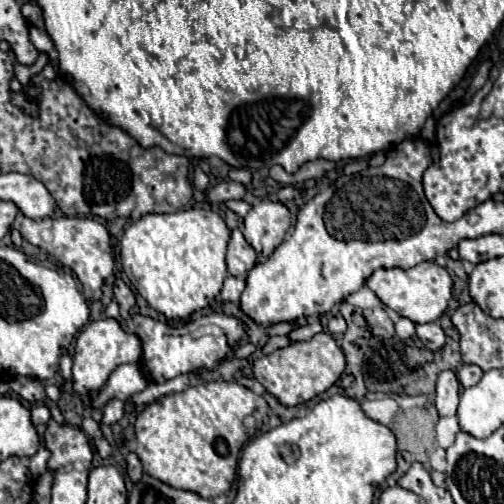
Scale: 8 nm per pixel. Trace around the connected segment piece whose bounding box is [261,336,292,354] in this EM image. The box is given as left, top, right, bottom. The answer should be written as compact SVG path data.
M273 336L270 338L268 343L261 348L261 351L263 354L269 354L276 349L289 346L290 344L292 343L287 336Z

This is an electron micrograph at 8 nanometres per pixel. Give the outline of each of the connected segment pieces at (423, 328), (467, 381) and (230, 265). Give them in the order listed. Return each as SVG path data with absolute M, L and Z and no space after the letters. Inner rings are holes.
M425 323L417 325L417 337L425 343L429 349L441 349L445 345L445 333L437 323Z
M463 365L461 371L457 373L457 377L459 377L459 381L461 381L463 387L475 385L481 379L481 375L483 375L483 371L479 367L475 367L475 365Z
M233 229L231 241L227 247L227 269L235 277L247 277L247 273L255 267L257 253L245 241L241 229Z

